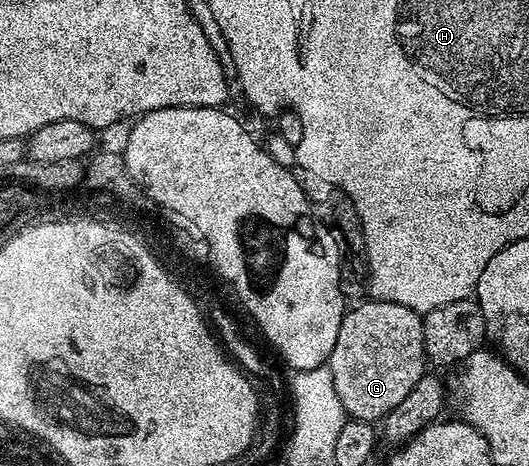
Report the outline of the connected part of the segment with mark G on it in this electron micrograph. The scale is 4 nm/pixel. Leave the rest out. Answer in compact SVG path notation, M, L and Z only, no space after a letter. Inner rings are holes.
M366 299L358 304L362 303L363 305L358 305L355 309L353 306L343 317L340 335L336 335L336 347L332 347L328 368L332 383L336 387L336 395L340 395L340 403L347 418L378 423L393 409L400 407L400 402L408 395L408 391L412 391L412 387L416 387L420 378L427 372L428 362L422 330L423 314L391 301Z

